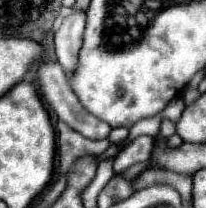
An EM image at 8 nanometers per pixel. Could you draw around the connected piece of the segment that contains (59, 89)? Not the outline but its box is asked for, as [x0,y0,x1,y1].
[37,63,111,139]

